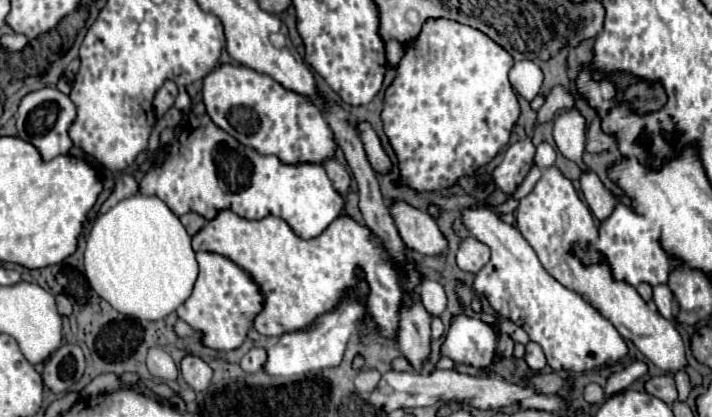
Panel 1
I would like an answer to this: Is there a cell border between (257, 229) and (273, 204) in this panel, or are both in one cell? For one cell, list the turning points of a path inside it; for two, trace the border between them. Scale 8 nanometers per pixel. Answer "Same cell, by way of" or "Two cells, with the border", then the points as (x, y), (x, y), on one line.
Two cells, with the border (223, 210), (231, 210), (237, 216), (247, 220), (260, 220), (265, 218), (265, 216), (277, 216), (277, 218), (285, 220), (299, 238)

